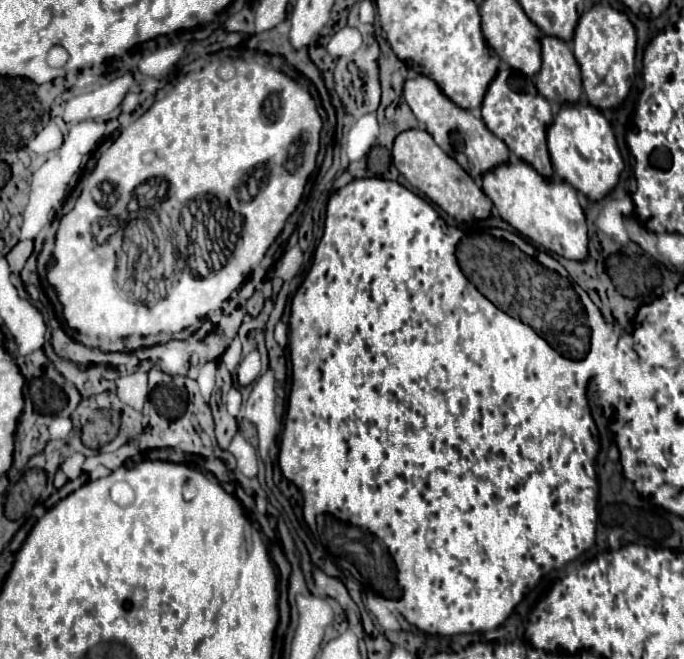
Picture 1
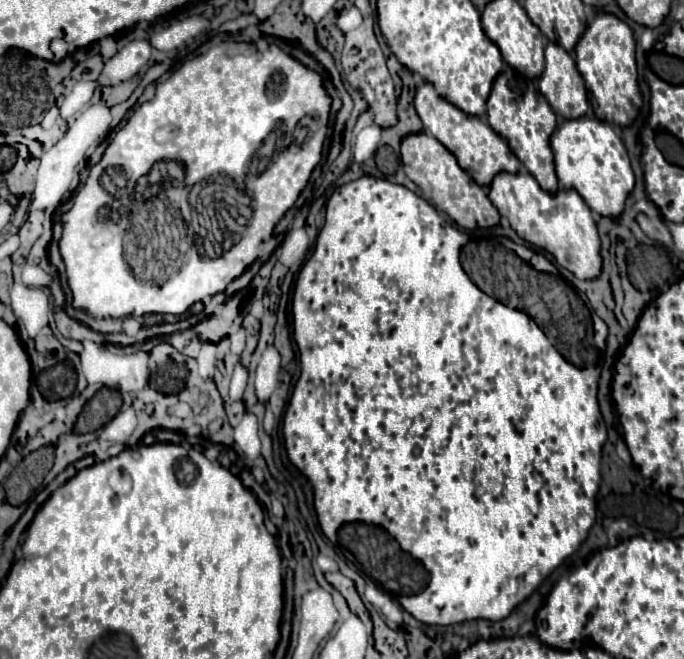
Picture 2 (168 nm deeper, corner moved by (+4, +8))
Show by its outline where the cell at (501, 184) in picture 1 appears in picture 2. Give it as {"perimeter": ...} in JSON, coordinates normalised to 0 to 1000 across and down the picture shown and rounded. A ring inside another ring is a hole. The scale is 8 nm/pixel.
{"perimeter":[[[762,259],[756,266],[730,263],[721,272],[715,302],[727,320],[744,332],[747,344],[762,363],[806,384],[811,396],[835,411],[844,423],[873,423],[879,417],[882,393],[873,341],[864,329],[864,317],[844,290],[835,287],[806,296],[788,284],[779,266]]]}

